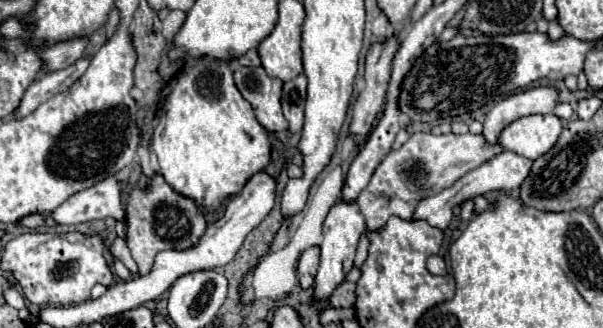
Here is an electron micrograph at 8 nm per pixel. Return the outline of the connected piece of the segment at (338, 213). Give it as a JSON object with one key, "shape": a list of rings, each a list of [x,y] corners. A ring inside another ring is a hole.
{"shape":[[[338,202],[330,208],[326,220],[324,220],[324,230],[322,230],[322,256],[320,256],[320,268],[318,274],[314,278],[314,286],[312,286],[312,304],[324,302],[332,296],[332,292],[346,282],[346,274],[354,268],[354,254],[356,254],[356,246],[358,246],[358,238],[362,234],[362,230],[366,230],[366,222],[364,216],[360,214],[360,210],[356,208],[356,202]]]}

